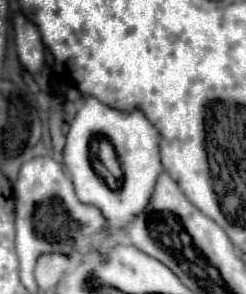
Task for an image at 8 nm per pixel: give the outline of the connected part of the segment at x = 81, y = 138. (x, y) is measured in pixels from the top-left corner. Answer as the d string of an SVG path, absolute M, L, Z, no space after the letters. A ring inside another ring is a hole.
M87 98L79 108L75 120L71 122L71 128L67 132L67 144L63 150L63 166L75 186L77 198L83 204L91 204L97 210L101 210L109 230L127 226L137 214L141 214L149 206L151 194L155 190L155 182L163 172L159 142L161 142L161 136L157 128L143 116L141 110L133 110L131 114L117 112L101 104L97 98ZM93 134L107 136L117 150L117 156L123 168L123 186L119 190L109 190L105 180L99 178L89 164L89 140Z

